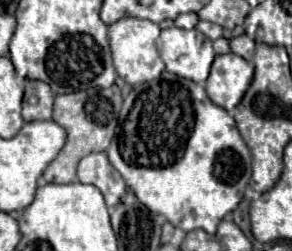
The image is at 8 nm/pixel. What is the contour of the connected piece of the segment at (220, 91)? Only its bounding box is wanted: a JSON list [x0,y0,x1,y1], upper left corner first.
[206,53,254,111]

